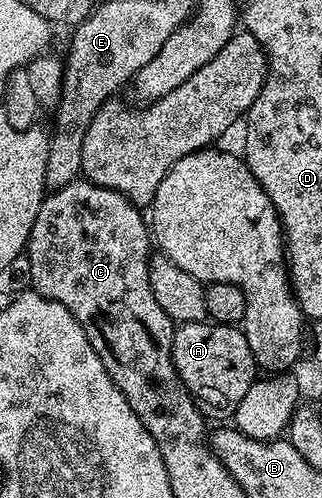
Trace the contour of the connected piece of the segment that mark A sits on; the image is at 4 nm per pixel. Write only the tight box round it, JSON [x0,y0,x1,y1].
[173,320,259,419]

